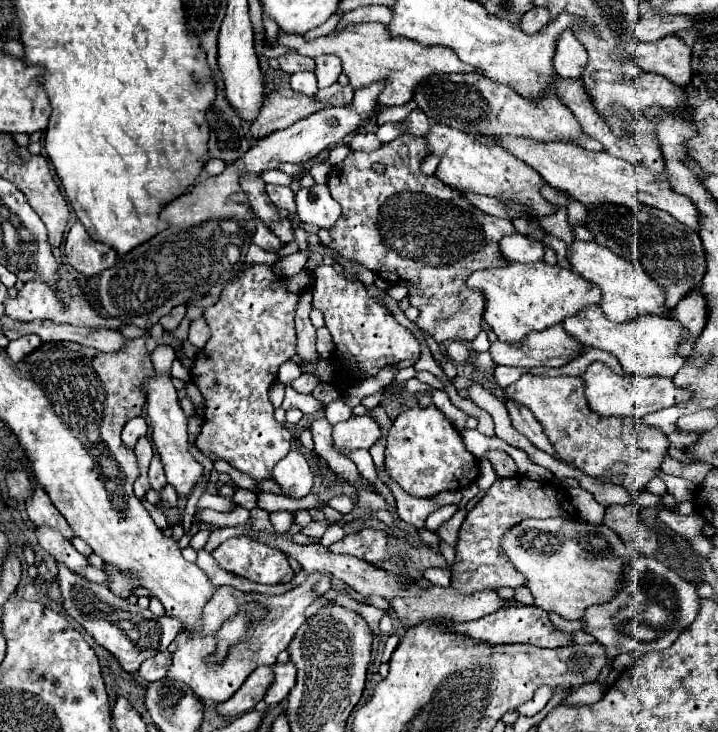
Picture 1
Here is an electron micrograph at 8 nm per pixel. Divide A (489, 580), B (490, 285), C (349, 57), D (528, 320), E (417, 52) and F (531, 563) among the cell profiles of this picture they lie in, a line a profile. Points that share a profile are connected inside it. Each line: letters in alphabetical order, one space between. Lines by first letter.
A
B D
C E
F

